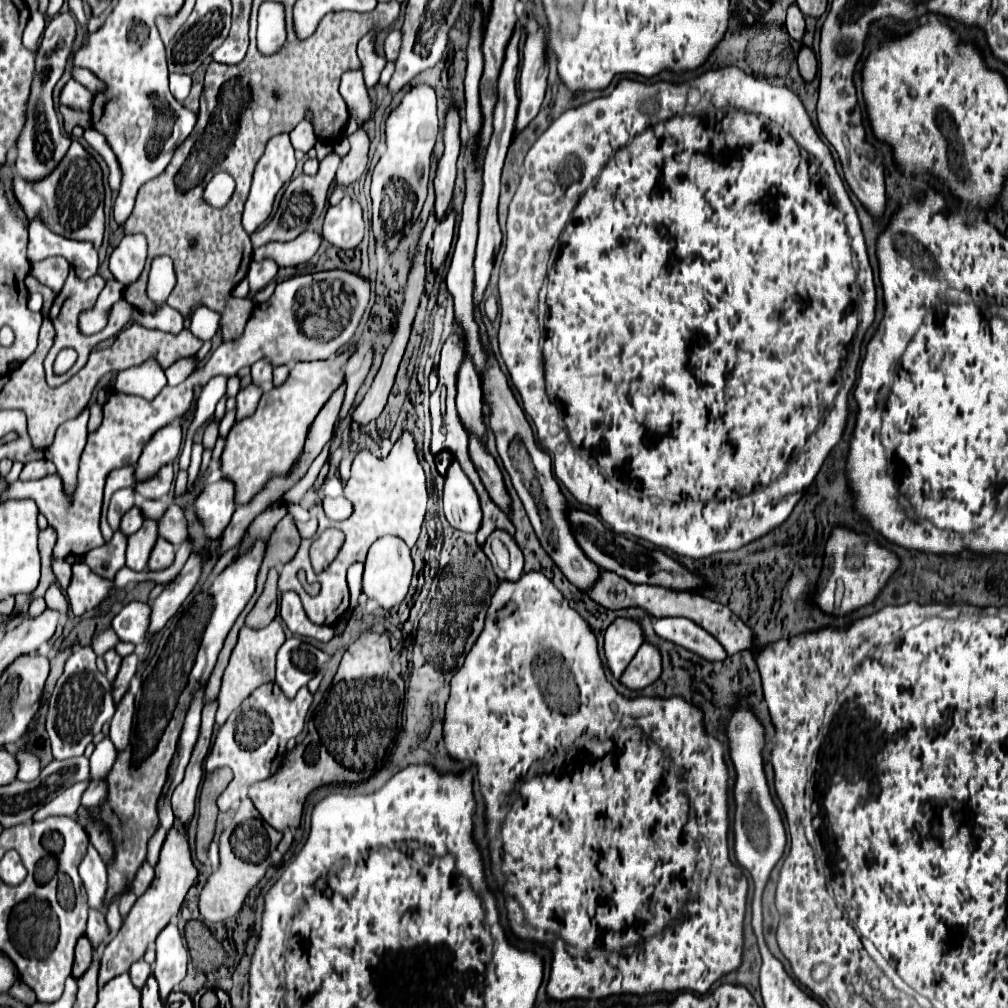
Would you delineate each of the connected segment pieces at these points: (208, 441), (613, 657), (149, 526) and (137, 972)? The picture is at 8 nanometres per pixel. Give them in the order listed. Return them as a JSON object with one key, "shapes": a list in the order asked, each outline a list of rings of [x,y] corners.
{"shapes":[[[[212,420],[211,423],[205,429],[202,440],[202,445],[204,449],[210,449],[210,450],[213,449],[219,435],[218,427],[219,427],[219,422]]],[[[616,618],[604,634],[604,658],[614,678],[618,678],[642,646],[642,628],[636,620]]],[[[144,520],[142,528],[128,536],[128,546],[126,546],[126,566],[130,570],[140,572],[150,558],[150,552],[154,548],[158,534],[156,534],[156,522],[154,520]]],[[[136,960],[136,962],[130,966],[128,974],[130,974],[132,984],[134,984],[136,988],[142,988],[144,982],[146,982],[146,978],[152,974],[152,968],[150,968],[144,960]]]]}

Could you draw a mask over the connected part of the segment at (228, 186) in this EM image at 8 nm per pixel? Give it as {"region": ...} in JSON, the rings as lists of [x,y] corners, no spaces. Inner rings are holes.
{"region":[[[218,172],[204,190],[204,200],[214,208],[222,208],[234,192],[234,180],[226,172]]]}

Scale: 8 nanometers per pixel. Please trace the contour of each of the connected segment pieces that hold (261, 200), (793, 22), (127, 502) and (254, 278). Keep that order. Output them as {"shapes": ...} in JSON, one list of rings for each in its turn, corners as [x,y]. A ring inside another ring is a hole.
{"shapes":[[[[288,134],[272,136],[266,144],[266,152],[262,154],[262,158],[260,158],[260,162],[254,170],[252,188],[250,188],[246,206],[244,206],[244,228],[246,228],[248,234],[252,234],[260,224],[266,222],[266,218],[272,212],[272,204],[274,204],[274,198],[276,198],[278,190],[292,179],[294,168],[296,168],[296,158],[294,158],[294,148],[290,136]]],[[[790,6],[788,10],[788,20],[786,20],[786,28],[788,28],[788,34],[794,38],[794,40],[802,40],[804,36],[804,16],[802,12],[798,10],[798,6]]],[[[122,488],[122,490],[114,492],[110,506],[108,506],[108,522],[110,522],[112,530],[118,530],[118,522],[122,518],[122,514],[128,512],[134,504],[136,504],[136,492],[132,488]]],[[[264,260],[264,262],[252,262],[250,264],[250,272],[248,272],[248,284],[250,284],[250,292],[258,292],[260,288],[264,288],[278,272],[276,262],[272,264],[272,260]]]]}

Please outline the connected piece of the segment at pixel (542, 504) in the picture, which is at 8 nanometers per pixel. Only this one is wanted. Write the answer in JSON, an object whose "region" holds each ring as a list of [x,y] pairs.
{"region":[[[490,354],[490,356],[492,358],[488,358],[488,370],[484,376],[484,400],[492,408],[488,422],[490,422],[490,430],[496,436],[496,446],[498,446],[502,464],[504,464],[506,472],[510,474],[510,480],[526,508],[526,514],[532,522],[532,528],[534,528],[542,548],[548,552],[548,556],[554,560],[554,564],[562,570],[562,574],[580,592],[586,592],[600,580],[600,568],[590,558],[586,558],[582,548],[576,544],[576,538],[572,536],[572,530],[568,528],[568,502],[562,496],[558,480],[552,474],[550,456],[538,448],[522,406],[516,402],[506,376],[500,372],[500,366],[498,366],[494,354]]]}

